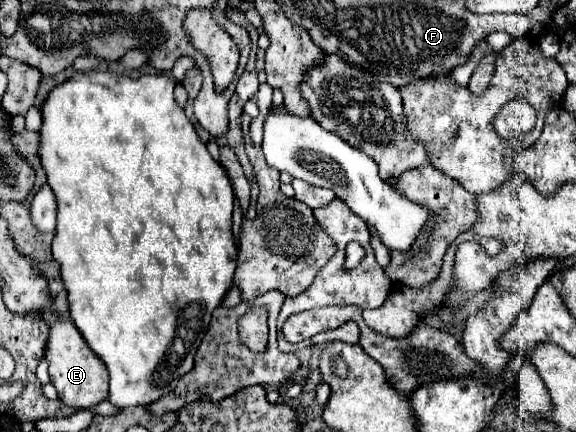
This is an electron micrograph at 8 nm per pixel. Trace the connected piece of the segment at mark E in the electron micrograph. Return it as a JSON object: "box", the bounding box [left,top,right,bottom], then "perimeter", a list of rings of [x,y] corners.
{"box":[45,318,109,408],"perimeter":[[[57,318],[49,328],[49,338],[45,346],[45,358],[49,362],[51,384],[59,392],[59,400],[71,408],[93,408],[107,398],[109,374],[105,364],[91,352],[83,336],[67,318]]]}

